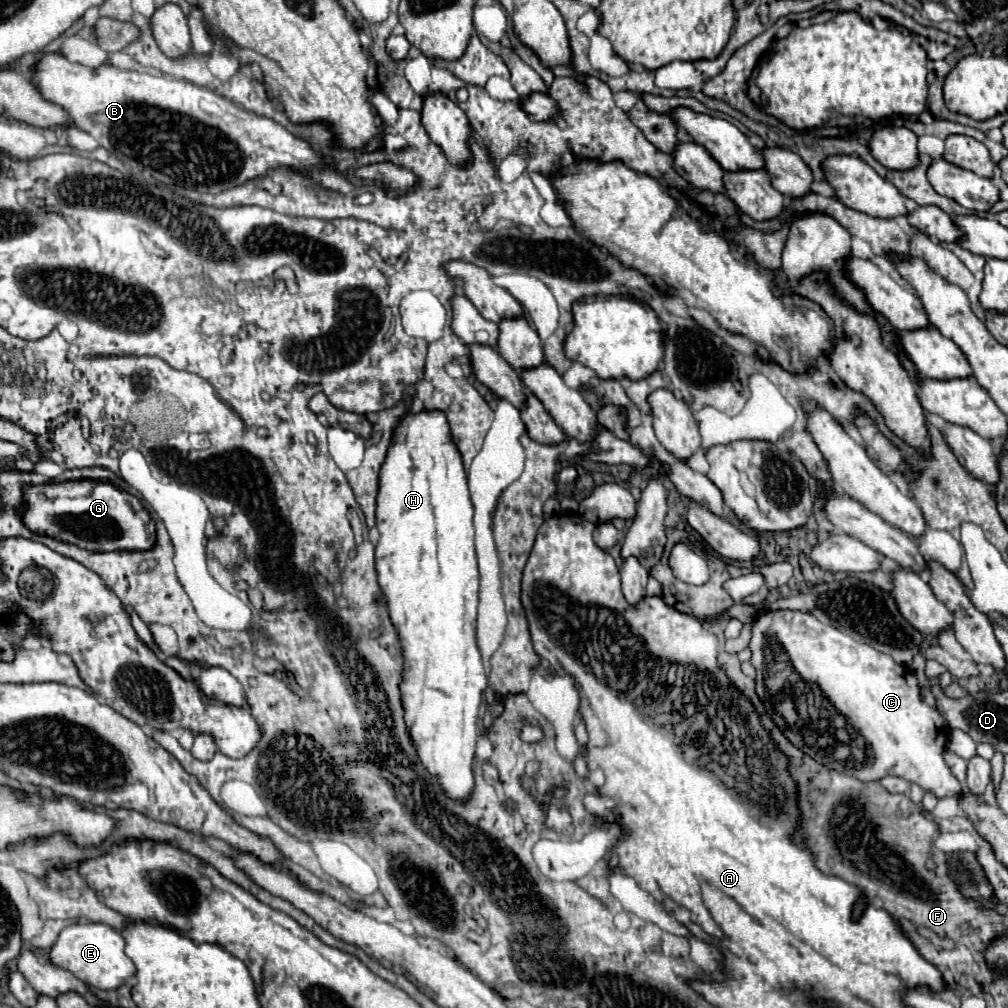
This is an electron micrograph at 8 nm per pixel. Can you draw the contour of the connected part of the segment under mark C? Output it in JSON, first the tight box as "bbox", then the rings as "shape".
{"bbox":[750,607,962,797],"shape":[[[764,607],[758,611],[758,615],[756,615],[754,623],[752,623],[750,649],[752,649],[752,663],[756,667],[756,693],[764,701],[768,715],[780,727],[780,731],[796,747],[800,747],[806,755],[810,755],[818,763],[822,763],[822,765],[826,765],[826,767],[830,767],[830,769],[834,769],[838,773],[852,775],[852,777],[856,777],[860,781],[876,781],[876,779],[882,779],[884,775],[896,775],[896,777],[902,777],[906,781],[918,783],[922,789],[932,791],[936,797],[958,797],[962,793],[962,787],[960,787],[958,779],[950,773],[948,765],[944,763],[944,749],[946,749],[946,739],[948,739],[948,727],[944,727],[942,715],[934,707],[930,707],[930,705],[926,705],[922,701],[920,685],[918,685],[918,679],[914,677],[914,673],[910,669],[906,669],[904,665],[898,665],[890,655],[872,649],[866,643],[854,641],[850,635],[838,631],[836,627],[820,623],[816,617],[812,617],[808,613],[800,613],[800,611],[766,611],[764,613]]]}

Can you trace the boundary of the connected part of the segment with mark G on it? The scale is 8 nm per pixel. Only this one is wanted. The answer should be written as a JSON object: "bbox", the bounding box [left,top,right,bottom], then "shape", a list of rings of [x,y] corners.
{"bbox":[24,481,156,551],"shape":[[[66,481],[24,489],[28,529],[74,543],[90,551],[142,551],[156,541],[154,521],[134,495],[128,495],[110,481]]]}

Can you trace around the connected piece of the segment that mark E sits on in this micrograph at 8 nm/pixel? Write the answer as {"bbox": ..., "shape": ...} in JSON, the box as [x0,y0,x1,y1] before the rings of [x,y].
{"bbox":[50,923,136,989],"shape":[[[74,923],[66,927],[52,951],[50,951],[50,961],[70,973],[74,973],[80,981],[84,981],[90,987],[96,989],[118,989],[120,985],[126,983],[126,979],[136,975],[134,963],[126,957],[124,953],[124,937],[118,929],[104,925],[104,923]]]}

